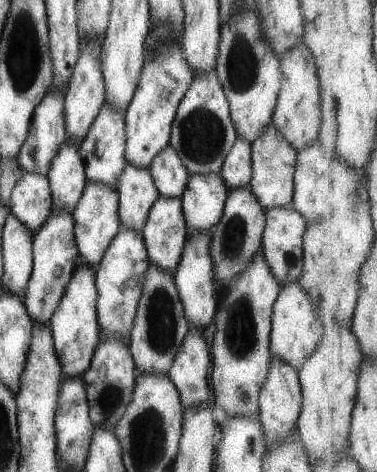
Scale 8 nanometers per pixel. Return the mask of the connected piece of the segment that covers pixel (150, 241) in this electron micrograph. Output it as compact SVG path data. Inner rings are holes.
M158 196L156 202L148 208L141 234L149 264L158 266L158 270L168 270L172 276L180 262L186 240L186 226L180 204L180 197Z

